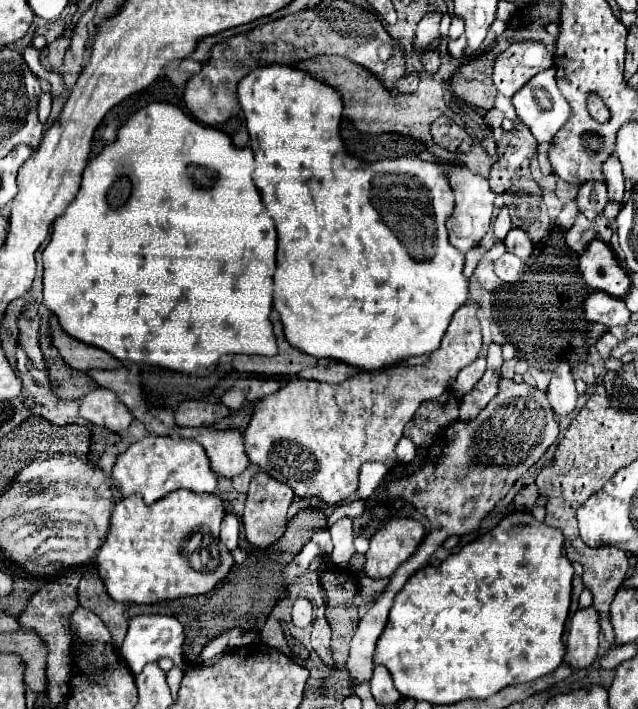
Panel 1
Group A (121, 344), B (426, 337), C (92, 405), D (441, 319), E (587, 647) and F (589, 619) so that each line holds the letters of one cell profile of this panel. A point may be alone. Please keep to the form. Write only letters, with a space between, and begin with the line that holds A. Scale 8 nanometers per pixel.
A
B D
C
E F

